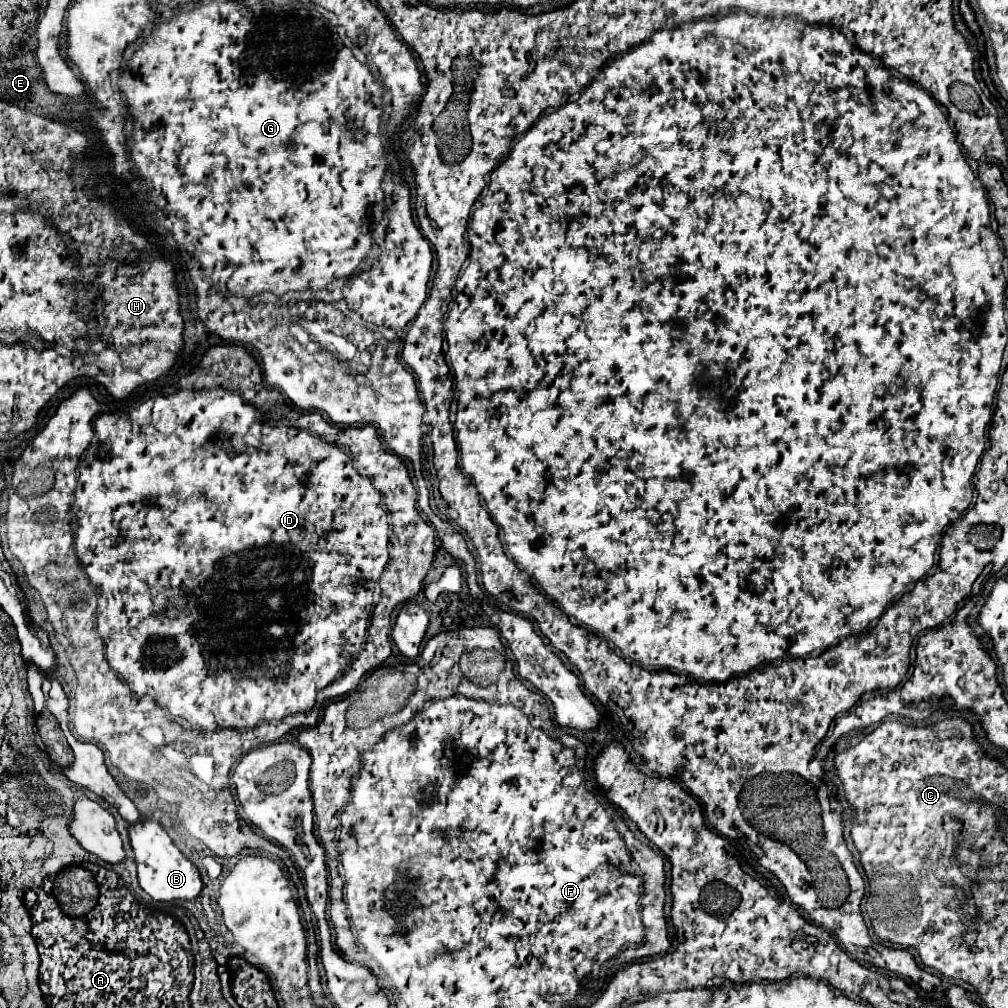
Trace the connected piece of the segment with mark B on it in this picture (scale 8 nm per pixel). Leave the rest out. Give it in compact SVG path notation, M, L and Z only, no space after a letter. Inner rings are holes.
M142 820L130 826L132 848L136 854L138 864L138 882L150 898L158 902L172 902L172 900L188 900L196 898L202 892L202 878L200 870L172 844L166 830L154 820Z

